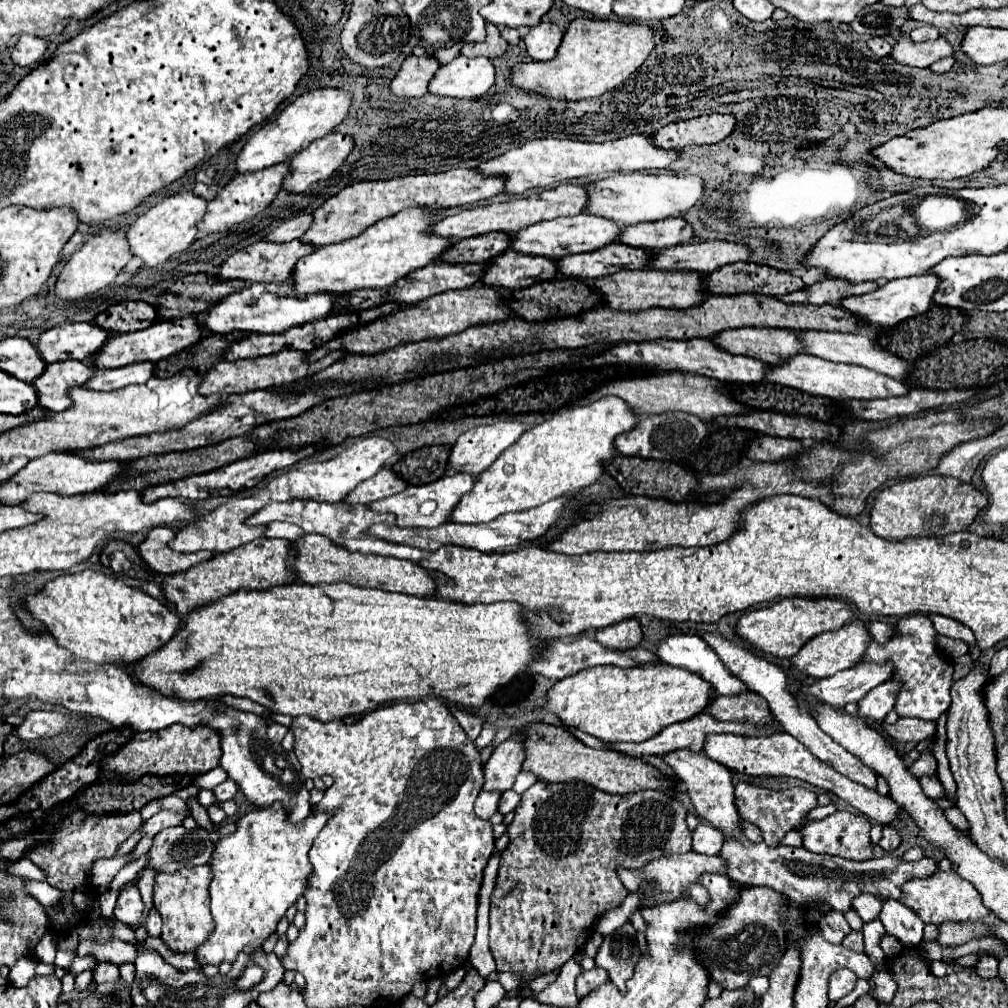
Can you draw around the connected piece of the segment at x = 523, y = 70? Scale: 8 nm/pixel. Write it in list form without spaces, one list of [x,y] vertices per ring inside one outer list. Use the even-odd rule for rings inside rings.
[[[576,18],[562,38],[556,56],[548,62],[516,64],[510,72],[514,88],[532,90],[556,100],[584,100],[602,96],[636,72],[654,48],[654,34],[646,24]]]

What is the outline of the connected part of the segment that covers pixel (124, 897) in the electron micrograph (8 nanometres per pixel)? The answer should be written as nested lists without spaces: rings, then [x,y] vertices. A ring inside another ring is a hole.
[[[128,882],[120,894],[118,894],[118,902],[116,902],[116,910],[114,910],[114,918],[124,922],[124,924],[138,924],[140,918],[144,914],[144,902],[140,896],[140,890],[136,884]]]

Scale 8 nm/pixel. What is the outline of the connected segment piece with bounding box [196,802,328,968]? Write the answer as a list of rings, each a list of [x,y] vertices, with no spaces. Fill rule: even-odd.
[[[276,802],[270,808],[254,810],[244,814],[236,822],[236,832],[230,836],[224,836],[218,840],[214,848],[214,856],[210,860],[210,870],[214,874],[210,882],[210,898],[212,898],[212,918],[214,918],[214,940],[208,938],[196,948],[196,960],[204,968],[206,964],[222,964],[224,960],[234,962],[238,952],[252,953],[262,946],[262,942],[276,932],[278,920],[286,914],[288,906],[296,902],[296,898],[302,894],[308,874],[312,872],[312,864],[308,860],[308,850],[318,836],[318,832],[324,828],[328,820],[328,814],[310,814],[300,826],[292,826],[286,820],[284,808]]]

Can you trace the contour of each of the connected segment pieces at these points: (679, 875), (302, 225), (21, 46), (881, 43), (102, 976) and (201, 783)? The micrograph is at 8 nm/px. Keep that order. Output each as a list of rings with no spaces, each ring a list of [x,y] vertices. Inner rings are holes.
[[[690,852],[690,854],[682,854],[682,856],[676,856],[676,858],[658,858],[656,862],[650,862],[648,866],[640,868],[640,870],[626,870],[626,868],[620,868],[620,880],[624,880],[624,886],[634,892],[638,890],[638,886],[642,884],[642,880],[652,880],[656,882],[654,890],[650,890],[646,894],[646,898],[642,900],[642,906],[656,906],[656,904],[662,904],[662,902],[674,902],[680,898],[682,892],[688,892],[690,898],[700,904],[700,906],[706,906],[710,900],[708,896],[708,890],[702,886],[702,876],[704,874],[726,874],[728,876],[728,862],[716,854],[716,856],[708,856],[708,854],[698,854],[698,852]]]
[[[300,211],[280,224],[274,232],[270,232],[266,236],[266,240],[278,240],[278,242],[288,242],[292,238],[300,238],[302,234],[306,234],[310,230],[314,222],[314,216],[307,211]]]
[[[22,36],[12,48],[12,62],[18,66],[34,66],[48,48],[48,40],[38,36]]]
[[[882,36],[870,38],[870,40],[868,40],[868,46],[870,46],[870,50],[872,50],[876,56],[888,56],[890,50],[892,50],[892,46],[888,44],[888,40],[884,40]]]
[[[98,964],[98,966],[94,968],[94,980],[96,980],[98,984],[118,982],[118,980],[120,980],[118,966],[114,966],[114,964]]]
[[[218,766],[218,768],[214,768],[214,770],[210,770],[210,772],[206,772],[204,776],[198,776],[196,780],[194,780],[194,786],[198,786],[200,790],[204,790],[204,788],[216,788],[220,782],[224,782],[228,778],[228,774]]]

